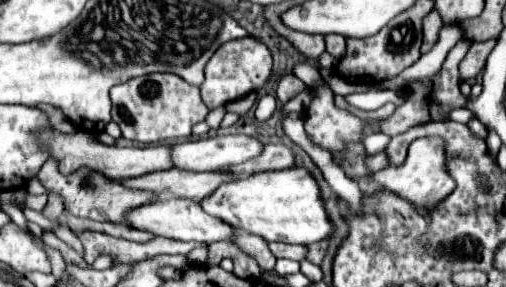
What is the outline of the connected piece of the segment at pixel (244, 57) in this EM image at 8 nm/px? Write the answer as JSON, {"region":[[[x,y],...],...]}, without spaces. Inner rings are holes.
{"region":[[[247,36],[241,40],[231,40],[227,44],[221,44],[221,48],[211,56],[211,60],[205,66],[205,82],[201,86],[201,98],[209,110],[217,106],[225,106],[231,100],[237,100],[249,92],[261,90],[267,78],[271,76],[271,54],[265,44],[261,44],[257,38]]]}

